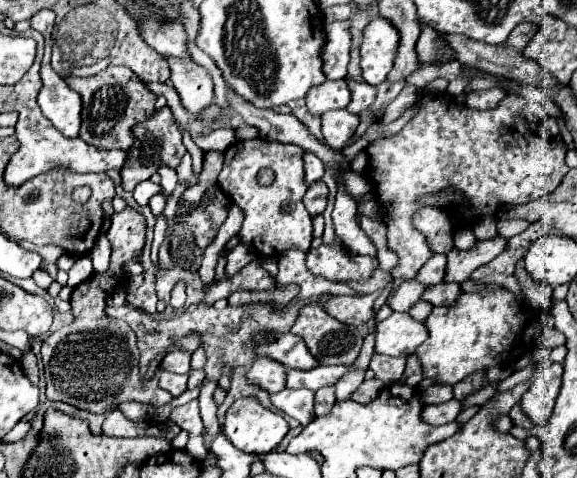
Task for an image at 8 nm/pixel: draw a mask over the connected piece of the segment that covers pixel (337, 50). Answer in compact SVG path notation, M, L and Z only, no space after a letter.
M336 21L324 27L322 43L322 69L330 81L346 77L346 65L350 61L350 21Z

